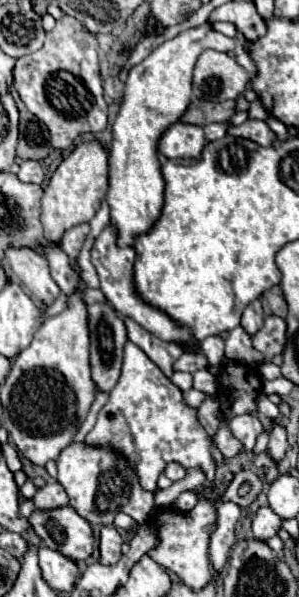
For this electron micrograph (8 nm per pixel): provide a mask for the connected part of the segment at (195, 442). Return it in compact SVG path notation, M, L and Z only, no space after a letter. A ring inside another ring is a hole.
M134 343L124 347L122 375L116 387L110 391L106 405L98 413L94 429L86 435L86 445L118 451L138 475L144 491L156 493L158 477L166 465L176 461L184 469L200 469L206 475L202 491L214 489L214 461L210 457L208 433L196 419L196 409L182 403L182 391L146 357L146 353Z

